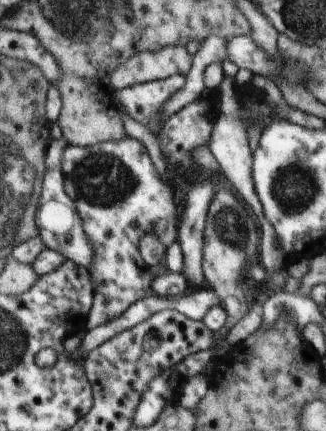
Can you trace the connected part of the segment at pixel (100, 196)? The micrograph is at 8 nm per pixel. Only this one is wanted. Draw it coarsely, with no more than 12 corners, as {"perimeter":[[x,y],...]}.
{"perimeter":[[67,144],[61,169],[93,248],[88,329],[153,276],[139,249],[181,211],[147,147]]}

